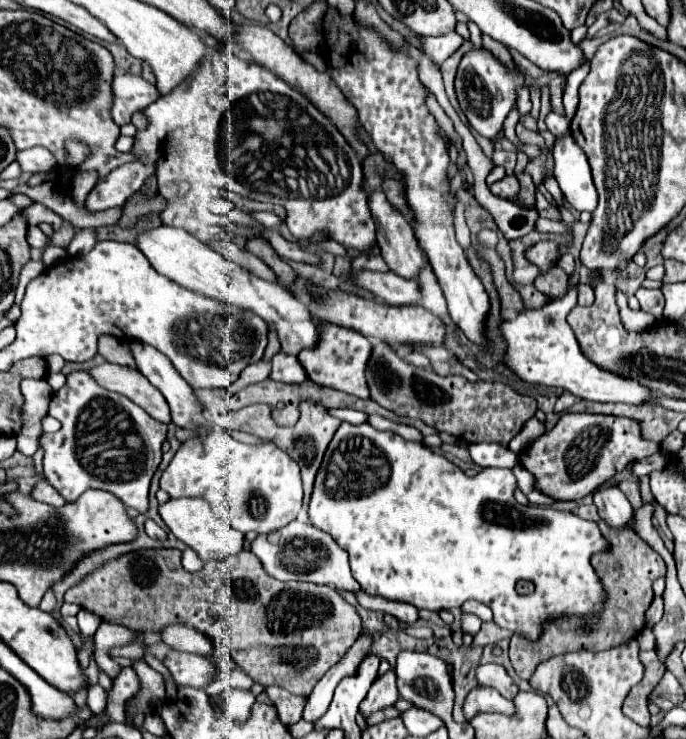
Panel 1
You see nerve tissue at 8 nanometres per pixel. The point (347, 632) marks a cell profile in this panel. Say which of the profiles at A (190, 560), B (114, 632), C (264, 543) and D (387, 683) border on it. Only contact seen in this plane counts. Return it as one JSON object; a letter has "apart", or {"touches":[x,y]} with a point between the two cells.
{"A":{"touches":[185,569]},"B":{"touches":[122,624]},"C":{"touches":[289,580]},"D":"apart"}

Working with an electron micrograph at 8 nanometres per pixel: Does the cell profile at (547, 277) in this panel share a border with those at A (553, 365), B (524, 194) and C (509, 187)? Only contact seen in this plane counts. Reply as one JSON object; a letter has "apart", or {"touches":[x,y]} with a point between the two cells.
{"A":{"touches":[558,297]},"B":"apart","C":"apart"}

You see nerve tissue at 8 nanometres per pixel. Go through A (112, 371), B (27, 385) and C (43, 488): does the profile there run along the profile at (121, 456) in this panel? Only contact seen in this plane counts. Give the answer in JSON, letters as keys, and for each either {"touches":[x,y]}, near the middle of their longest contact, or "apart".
{"A":{"touches":[126,397]},"B":{"touches":[49,402]},"C":{"touches":[54,489]}}

